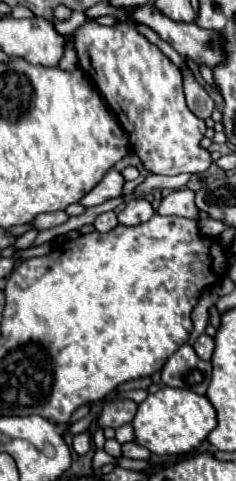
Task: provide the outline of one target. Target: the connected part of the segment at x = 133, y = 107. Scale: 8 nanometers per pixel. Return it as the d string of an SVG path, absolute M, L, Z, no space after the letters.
M89 21L73 33L73 43L79 67L97 85L109 109L129 133L131 149L151 173L179 175L203 173L209 169L213 163L211 155L199 147L207 129L205 121L187 109L181 71L157 45L147 41L135 25L125 25L125 21L113 27Z

